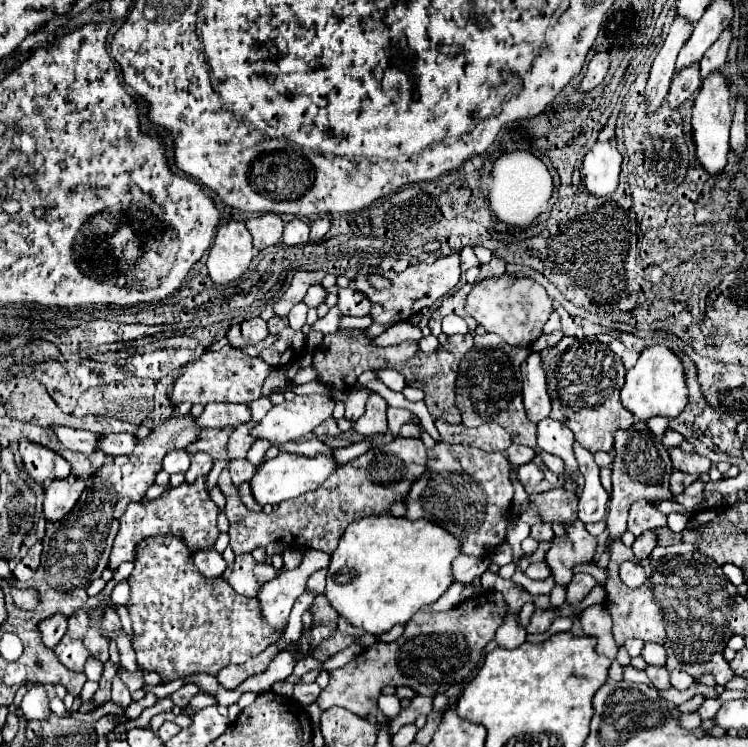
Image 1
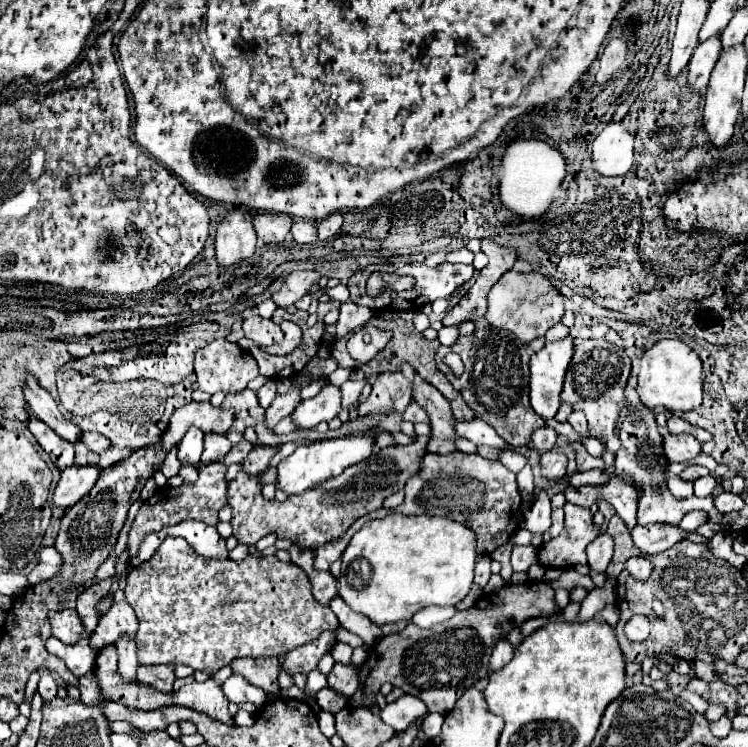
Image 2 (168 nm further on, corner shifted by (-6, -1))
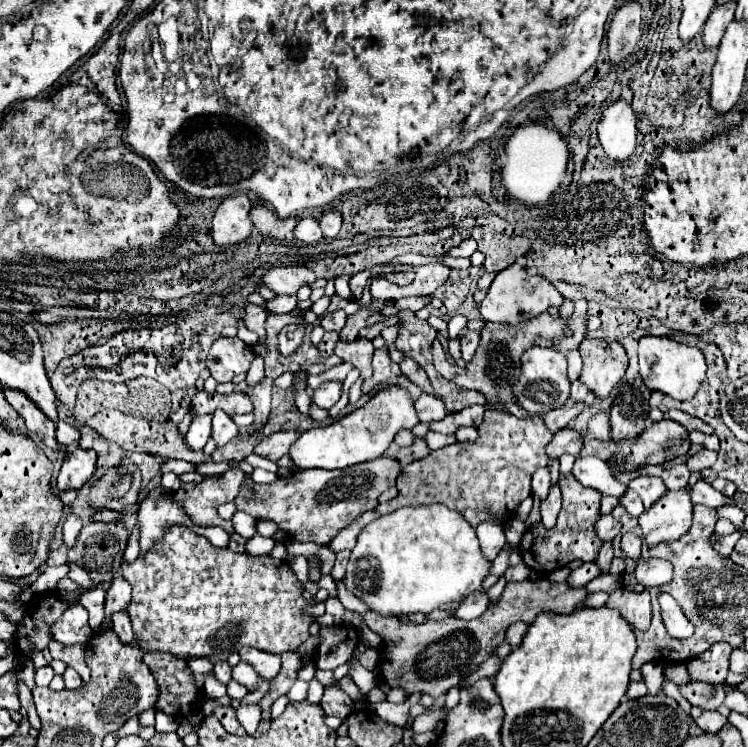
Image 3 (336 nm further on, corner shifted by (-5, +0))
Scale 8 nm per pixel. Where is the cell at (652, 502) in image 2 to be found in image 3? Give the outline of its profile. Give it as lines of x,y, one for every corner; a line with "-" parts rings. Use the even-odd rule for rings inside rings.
642,475
642,477
632,479
632,481
628,483
628,487
634,489
634,491
640,495
640,499
644,501
644,507
646,507
646,509
650,509
650,505
666,493
664,481
658,479
658,477
648,477
648,475

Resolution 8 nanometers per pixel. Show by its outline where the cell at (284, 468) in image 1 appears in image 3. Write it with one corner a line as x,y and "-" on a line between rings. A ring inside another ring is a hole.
400,385
380,389
366,405
344,415
342,419
304,431
290,447
290,457
298,469
344,469
356,463
382,457
400,429
412,431
418,425
418,415
410,393

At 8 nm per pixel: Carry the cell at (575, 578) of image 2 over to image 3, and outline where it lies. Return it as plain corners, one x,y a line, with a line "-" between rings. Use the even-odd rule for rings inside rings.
610,573
600,575
600,577
596,577
594,581
590,581
590,583
586,585
586,589
588,589
590,593
594,593
594,591
614,593
614,591
616,591
616,589
620,589
620,587
622,587
622,579
620,579
618,575
610,575

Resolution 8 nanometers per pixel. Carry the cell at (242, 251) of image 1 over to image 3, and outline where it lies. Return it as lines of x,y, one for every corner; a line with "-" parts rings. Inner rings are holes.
244,193
226,197
212,219
212,237
218,247
232,247
246,241
252,233
252,221
248,211
252,207
250,197

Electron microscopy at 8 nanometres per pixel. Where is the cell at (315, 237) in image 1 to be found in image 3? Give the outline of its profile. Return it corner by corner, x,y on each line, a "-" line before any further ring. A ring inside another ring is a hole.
328,211
320,217
320,227
322,227
326,239
334,239
340,231
340,225
342,225
342,213
340,211

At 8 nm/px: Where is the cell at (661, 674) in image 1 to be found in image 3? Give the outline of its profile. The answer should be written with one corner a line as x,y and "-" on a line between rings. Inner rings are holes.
714,643
708,651
690,659
688,673
692,681
708,681
708,683
724,683
728,675
728,657
732,647
728,643

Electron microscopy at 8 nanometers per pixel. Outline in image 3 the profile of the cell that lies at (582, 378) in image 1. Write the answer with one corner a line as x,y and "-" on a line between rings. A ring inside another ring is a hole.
584,339
580,343
580,353
582,353
582,363
584,363
580,379
598,397
606,397
612,391
612,387
622,381
624,371
628,367
628,357
626,357
624,347
618,341
610,341
610,339

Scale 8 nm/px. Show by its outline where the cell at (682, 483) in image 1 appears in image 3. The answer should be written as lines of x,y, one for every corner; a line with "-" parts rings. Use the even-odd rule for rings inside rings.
708,449
696,453
694,457
690,457
686,461
686,465
690,467
690,471
702,471
706,467
712,467
714,463
716,463
716,451
708,451

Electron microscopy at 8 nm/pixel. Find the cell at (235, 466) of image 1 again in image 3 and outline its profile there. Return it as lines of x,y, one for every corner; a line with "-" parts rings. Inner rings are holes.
276,431
258,443
254,453
268,457
272,461
278,461
282,455
290,451
290,445
298,439
298,435
300,435
298,431

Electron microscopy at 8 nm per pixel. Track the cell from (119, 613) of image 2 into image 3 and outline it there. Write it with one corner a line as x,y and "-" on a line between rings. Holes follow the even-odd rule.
118,575
112,579
112,583
106,589
106,619
102,623
100,629
110,629
110,613
120,611
120,609
128,609
130,603
130,583

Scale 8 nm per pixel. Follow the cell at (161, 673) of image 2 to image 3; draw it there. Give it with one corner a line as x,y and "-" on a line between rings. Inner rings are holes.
144,653
144,663
150,667
158,685
154,709
176,717
190,715
196,709
202,691
196,687
188,661
170,653

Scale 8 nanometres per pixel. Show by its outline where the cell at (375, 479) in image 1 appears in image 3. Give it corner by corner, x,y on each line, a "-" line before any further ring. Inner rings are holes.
378,457
350,469
326,471
326,469
306,469
296,471
290,477
278,477
268,485
256,485
250,477
244,479
240,495
236,497
236,507
252,515
254,519
270,519
296,541
312,541
318,545
328,545
338,531
350,525
358,515
376,507
376,499
382,491
396,483
400,473
400,463
388,457

